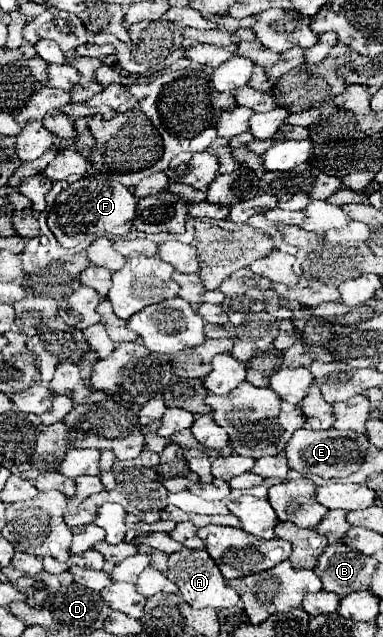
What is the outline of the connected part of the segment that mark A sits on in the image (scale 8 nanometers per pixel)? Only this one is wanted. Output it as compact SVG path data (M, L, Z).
M181 548L179 552L169 556L167 564L169 564L169 568L165 570L165 576L173 584L177 584L179 594L183 596L183 600L187 600L187 604L191 604L191 608L223 610L223 608L231 608L231 606L235 606L239 602L239 594L225 586L223 574L219 572L219 568L215 566L215 562L211 560L211 556L205 550Z

